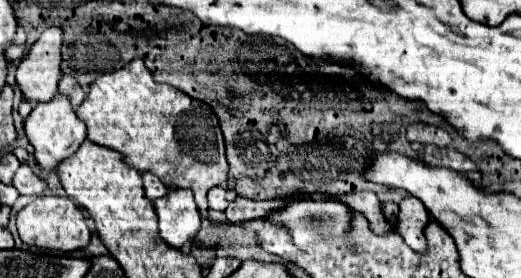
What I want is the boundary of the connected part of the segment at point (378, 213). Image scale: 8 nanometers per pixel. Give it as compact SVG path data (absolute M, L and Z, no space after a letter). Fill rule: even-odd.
M370 191L346 193L346 195L334 195L334 199L350 205L356 213L366 215L368 225L372 227L372 231L376 231L376 235L388 235L393 230L393 226L388 222L388 219L384 219L382 203L374 193L370 193Z

